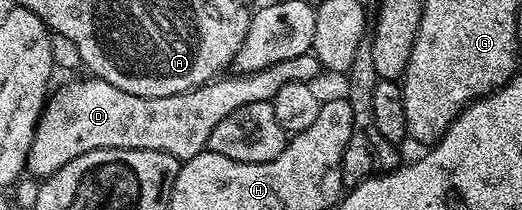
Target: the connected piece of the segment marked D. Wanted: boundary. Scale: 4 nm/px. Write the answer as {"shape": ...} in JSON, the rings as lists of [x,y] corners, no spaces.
{"shape":[[[309,52],[302,56],[294,56],[294,60],[282,60],[282,64],[272,64],[270,68],[262,68],[253,74],[234,72],[230,78],[217,76],[212,81],[205,82],[203,86],[196,86],[193,90],[174,96],[134,96],[130,92],[122,92],[122,88],[114,88],[114,84],[106,84],[98,77],[84,76],[81,82],[68,82],[65,86],[60,86],[57,90],[55,87],[51,91],[44,112],[40,116],[40,123],[36,125],[36,135],[28,153],[27,173],[32,173],[36,180],[43,180],[61,170],[70,160],[86,152],[106,148],[170,152],[170,156],[174,156],[183,164],[204,153],[210,140],[210,132],[214,132],[214,127],[225,116],[230,116],[230,112],[242,108],[242,104],[271,102],[274,96],[278,96],[281,88],[286,88],[286,84],[311,83],[312,77],[318,72],[321,73],[321,70],[316,55]]]}

